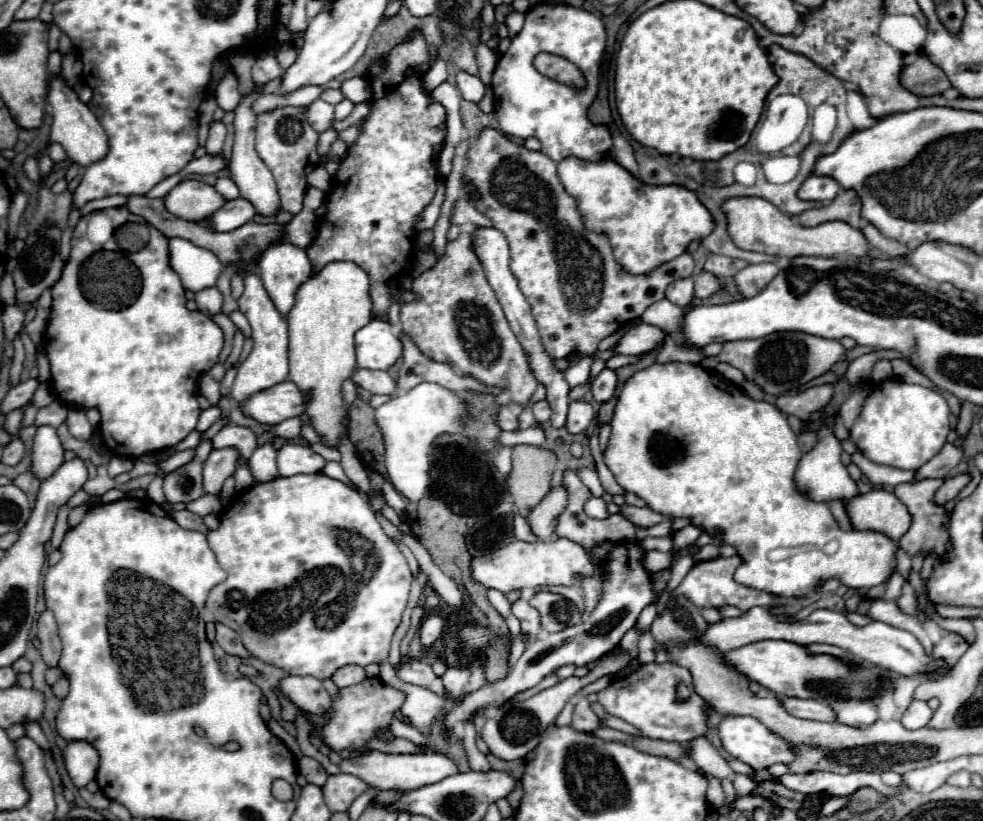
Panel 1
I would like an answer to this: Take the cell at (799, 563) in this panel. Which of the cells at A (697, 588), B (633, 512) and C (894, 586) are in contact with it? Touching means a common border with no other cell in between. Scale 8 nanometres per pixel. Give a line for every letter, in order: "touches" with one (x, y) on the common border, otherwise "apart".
A: touches (748, 586)
B: touches (656, 511)
C: touches (890, 574)

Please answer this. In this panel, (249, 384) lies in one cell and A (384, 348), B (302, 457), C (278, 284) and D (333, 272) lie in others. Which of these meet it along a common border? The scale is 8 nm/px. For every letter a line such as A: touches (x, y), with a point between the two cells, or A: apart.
A: apart
B: apart
C: touches (268, 293)
D: touches (287, 346)

